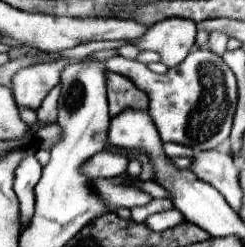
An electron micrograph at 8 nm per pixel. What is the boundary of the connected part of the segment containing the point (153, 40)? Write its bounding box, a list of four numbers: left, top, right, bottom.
[127,18,195,68]

